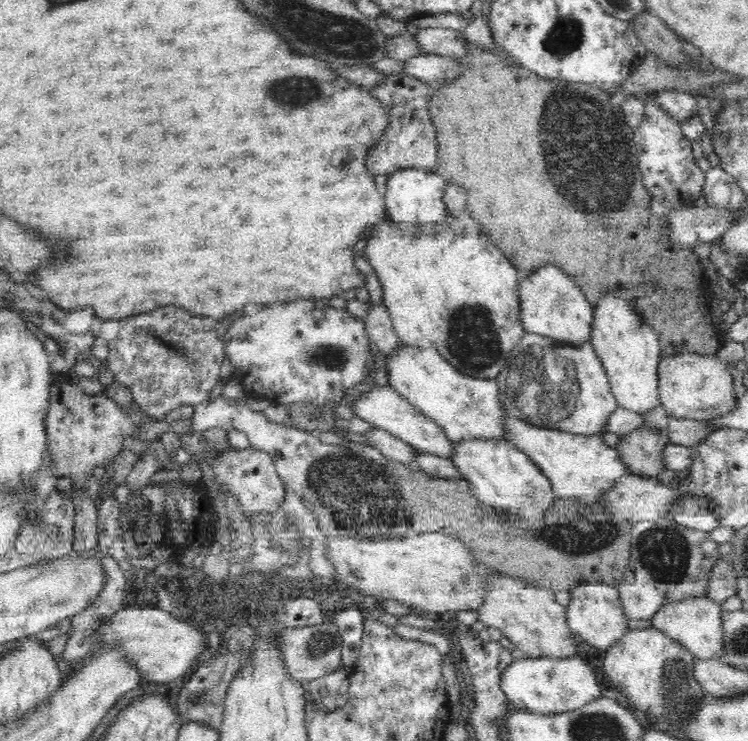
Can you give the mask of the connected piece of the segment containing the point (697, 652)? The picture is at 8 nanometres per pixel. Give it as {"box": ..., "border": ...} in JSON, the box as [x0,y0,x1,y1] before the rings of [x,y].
{"box":[650,597,728,660],"border":[[[706,597],[679,600],[674,605],[665,607],[650,620],[652,626],[665,632],[670,638],[679,641],[694,656],[700,660],[718,660],[728,654],[728,640],[724,631],[723,612],[721,605],[715,600]]]}

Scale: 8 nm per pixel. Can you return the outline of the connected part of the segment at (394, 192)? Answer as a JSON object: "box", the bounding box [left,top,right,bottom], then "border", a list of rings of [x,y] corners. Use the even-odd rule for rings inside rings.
{"box":[385,168,452,224],"border":[[[404,168],[387,176],[385,204],[387,214],[394,223],[438,224],[450,220],[452,215],[446,205],[445,195],[449,182],[437,172],[428,172],[416,168]]]}

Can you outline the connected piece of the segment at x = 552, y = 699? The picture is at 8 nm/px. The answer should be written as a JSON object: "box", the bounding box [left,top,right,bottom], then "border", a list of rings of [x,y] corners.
{"box":[501,656,603,716],"border":[[[518,656],[516,662],[502,673],[501,686],[505,690],[504,693],[510,697],[513,708],[538,716],[574,712],[603,697],[594,670],[582,658]]]}

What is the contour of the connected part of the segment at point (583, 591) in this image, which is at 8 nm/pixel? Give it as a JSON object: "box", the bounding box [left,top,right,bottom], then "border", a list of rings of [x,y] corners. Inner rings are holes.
{"box":[568,581,630,653],"border":[[[591,581],[580,584],[574,587],[571,591],[571,601],[568,604],[569,608],[569,623],[572,631],[579,636],[581,642],[590,642],[596,648],[602,648],[602,653],[606,652],[608,648],[617,644],[630,632],[630,618],[627,616],[624,602],[620,597],[618,587],[609,585],[607,581]]]}

